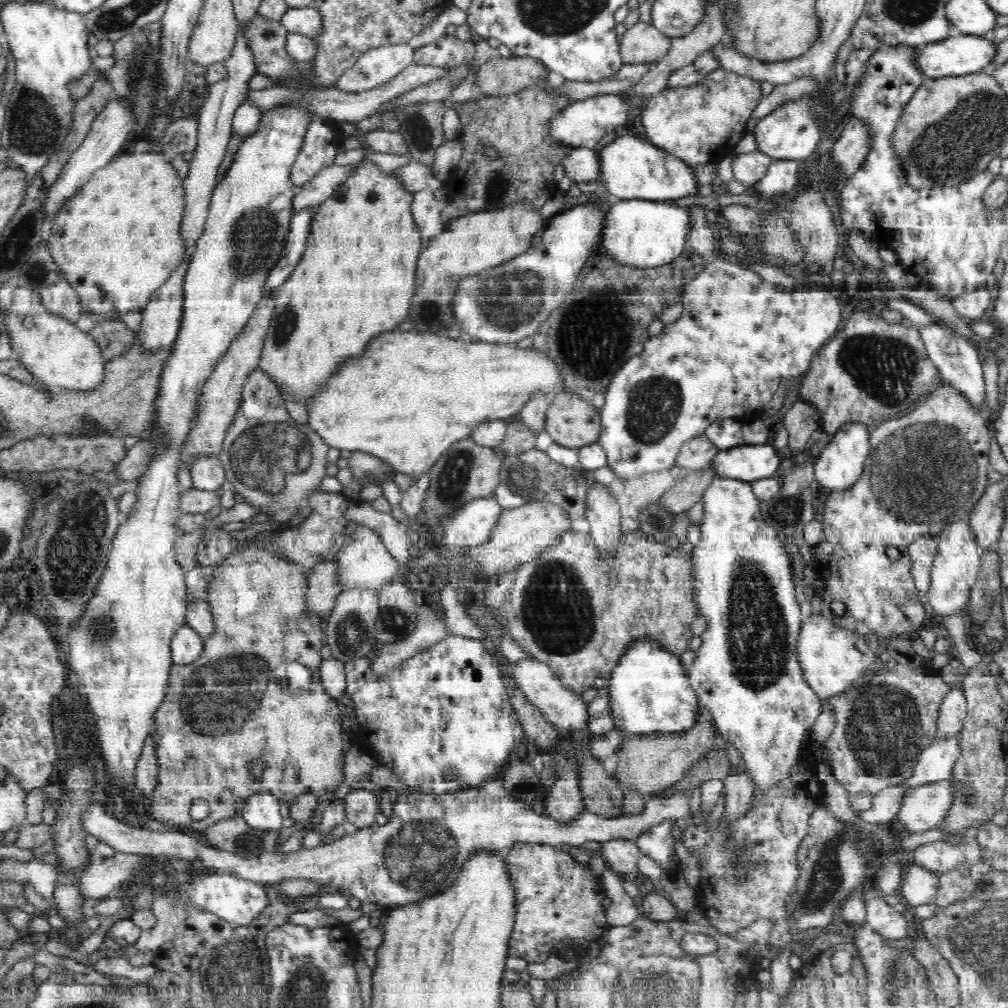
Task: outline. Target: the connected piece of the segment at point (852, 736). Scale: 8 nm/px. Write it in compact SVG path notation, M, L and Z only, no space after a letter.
M884 667L878 671L876 686L870 681L860 688L854 684L845 693L821 702L822 707L829 706L836 716L834 729L822 745L830 754L834 779L848 791L855 813L870 808L872 798L880 790L902 785L912 776L921 752L938 737L939 707L950 690L950 684L942 678L922 670L900 670L898 676Z

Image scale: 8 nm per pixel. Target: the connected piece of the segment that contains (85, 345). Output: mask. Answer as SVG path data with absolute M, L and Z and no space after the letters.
M24 286L14 288L14 314L16 318L6 318L6 328L12 338L12 346L18 352L18 362L25 368L42 386L50 386L54 389L65 387L66 390L93 389L103 378L104 359L100 345L89 333L78 329L76 324L52 314L41 301L41 295L37 291Z

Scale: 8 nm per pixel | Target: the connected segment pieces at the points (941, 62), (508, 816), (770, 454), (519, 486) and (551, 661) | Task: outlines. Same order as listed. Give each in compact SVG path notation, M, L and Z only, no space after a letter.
M953 32L947 38L938 42L930 42L920 52L920 56L914 58L914 66L920 74L928 79L943 77L960 77L966 74L983 73L989 71L988 64L992 64L996 53L996 43L984 39L982 35L962 34Z
M495 779L494 782L488 782L482 787L466 788L464 791L461 789L452 793L420 794L420 792L416 792L416 794L402 794L398 798L398 802L394 806L394 814L392 814L392 818L386 826L378 825L375 822L371 827L345 831L336 838L335 842L327 843L326 846L320 845L314 849L299 849L298 852L288 854L288 856L274 854L274 851L272 851L252 856L252 858L242 858L238 854L212 846L204 846L194 836L185 834L183 831L169 832L163 830L162 832L155 832L144 827L131 827L116 819L112 814L107 814L104 807L100 805L92 806L86 812L82 823L92 836L98 838L100 842L112 846L117 852L150 857L178 857L178 860L189 861L199 858L210 871L230 873L247 881L276 884L284 879L299 878L310 880L317 888L319 888L317 882L322 882L324 886L342 888L342 890L348 892L348 895L356 896L364 904L398 904L398 906L402 906L416 904L420 900L432 898L450 890L454 886L456 878L460 876L466 860L472 858L474 854L480 854L480 852L485 852L485 854L503 853L518 842L545 843L549 846L561 846L565 843L574 847L579 847L588 841L602 844L611 839L629 839L635 842L642 833L650 830L652 826L659 822L684 818L689 813L690 808L687 791L676 789L671 791L670 794L662 794L662 796L647 799L643 811L635 815L606 817L585 809L580 811L570 822L561 822L548 814L537 814L532 808L526 810L518 808L519 800L510 795L507 790L504 790L504 787L502 780Z
M772 443L766 445L738 445L726 450L719 450L711 460L710 470L716 471L716 476L738 479L740 481L755 481L771 477L780 466L780 456Z
M535 448L514 456L507 456L501 461L501 481L492 496L501 503L504 510L518 508L530 502L538 502L539 499L548 499L549 502L564 507L570 514L570 519L584 520L586 518L588 490L594 484L599 484L589 471L578 468L574 463L568 467L558 464L548 456L547 451Z
M637 530L622 534L618 544L612 551L610 556L601 556L598 551L596 542L587 533L583 534L579 531L566 532L561 540L548 549L542 551L538 559L534 559L531 564L522 564L514 571L508 571L502 576L493 576L484 581L486 599L485 602L488 606L494 608L496 618L502 624L506 632L510 633L512 639L518 643L523 650L532 658L538 659L540 662L546 663L552 670L555 676L560 679L562 686L567 686L574 690L574 692L584 693L590 688L594 687L594 680L596 678L605 678L609 680L613 668L618 664L620 657L625 653L627 646L640 641L648 639L652 643L658 644L662 649L676 655L677 657L684 652L690 651L688 642L692 640L693 633L691 625L694 619L699 618L697 608L694 602L694 587L692 587L692 560L691 554L683 553L682 550L676 547L675 543L659 543L651 542L643 534Z

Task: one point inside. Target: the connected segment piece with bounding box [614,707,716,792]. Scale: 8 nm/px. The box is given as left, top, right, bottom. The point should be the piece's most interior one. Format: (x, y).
(648, 764)

